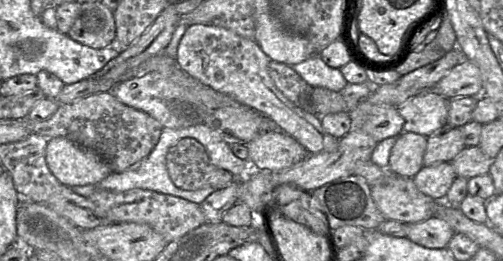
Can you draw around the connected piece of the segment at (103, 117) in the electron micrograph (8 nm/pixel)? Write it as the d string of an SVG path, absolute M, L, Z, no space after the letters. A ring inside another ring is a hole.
M100 92L70 104L60 104L47 120L24 120L30 134L62 137L101 155L113 172L121 173L147 157L159 141L162 125L147 113L127 106L110 92Z

